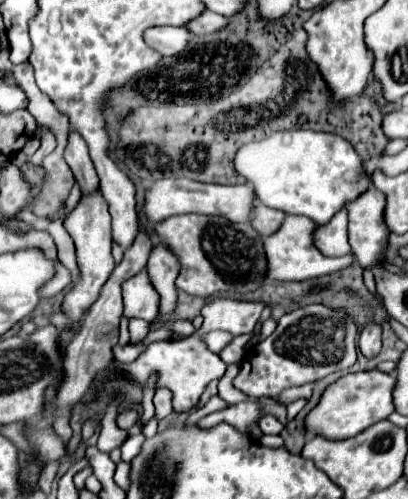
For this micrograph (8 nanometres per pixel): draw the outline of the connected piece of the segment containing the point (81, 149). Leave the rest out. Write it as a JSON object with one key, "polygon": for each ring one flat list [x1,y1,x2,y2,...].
{"polygon":[[70,134,68,146,64,152,64,160,70,166,74,180,80,186,80,194,82,196,92,194,98,188,98,176,96,176,92,160,88,156,88,146,78,134]]}

